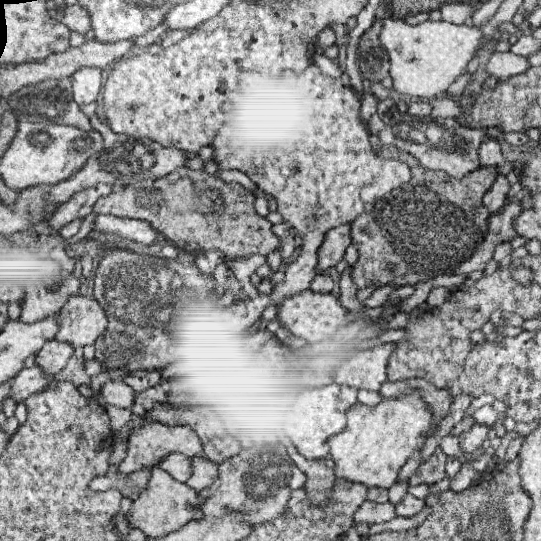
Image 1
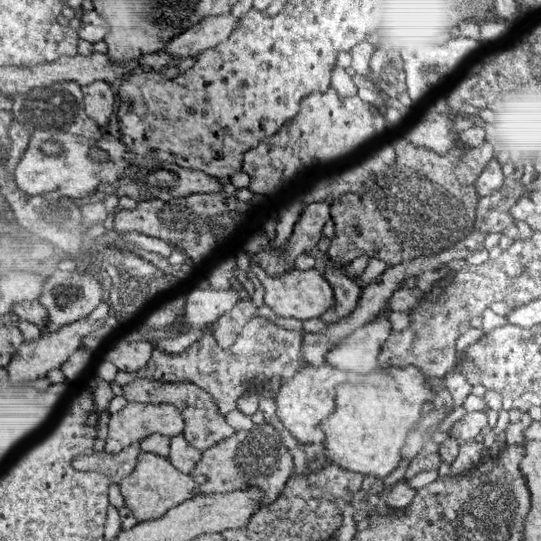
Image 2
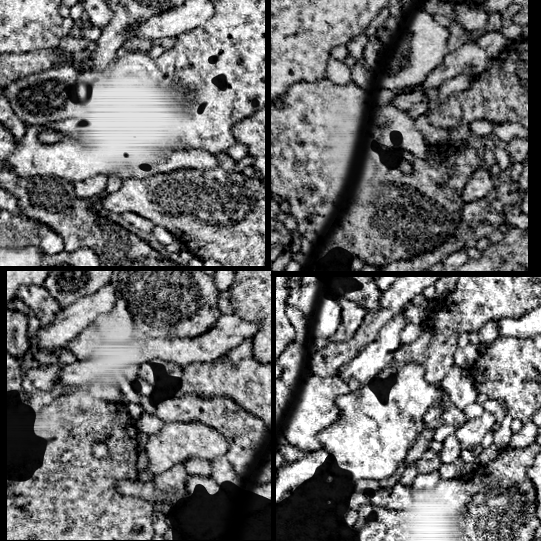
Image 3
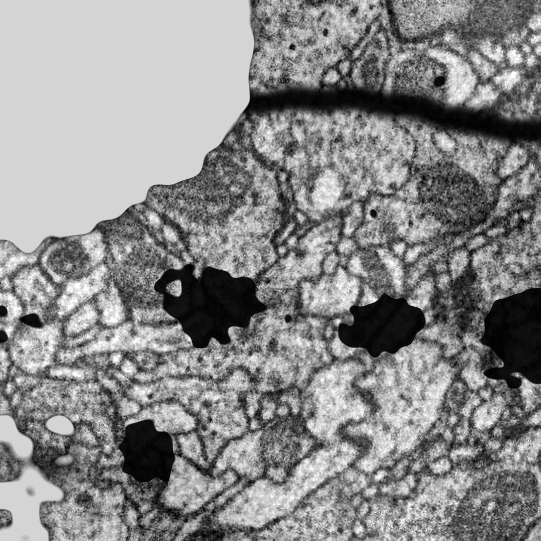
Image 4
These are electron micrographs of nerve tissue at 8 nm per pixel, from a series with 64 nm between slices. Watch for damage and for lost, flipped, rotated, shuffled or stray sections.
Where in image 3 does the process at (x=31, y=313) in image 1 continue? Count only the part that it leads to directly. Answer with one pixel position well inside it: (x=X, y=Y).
(x=72, y=277)

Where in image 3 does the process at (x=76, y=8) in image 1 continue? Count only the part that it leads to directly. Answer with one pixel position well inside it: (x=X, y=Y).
(x=99, y=14)

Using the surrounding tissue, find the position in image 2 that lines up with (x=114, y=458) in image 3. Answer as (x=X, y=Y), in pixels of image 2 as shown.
(x=73, y=434)

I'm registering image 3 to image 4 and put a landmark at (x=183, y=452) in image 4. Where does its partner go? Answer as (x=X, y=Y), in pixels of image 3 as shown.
(x=212, y=471)

